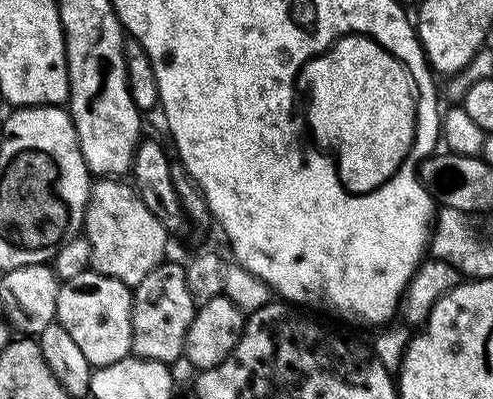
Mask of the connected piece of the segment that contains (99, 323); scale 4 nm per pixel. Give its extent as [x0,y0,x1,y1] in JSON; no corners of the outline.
[56,269,134,369]

